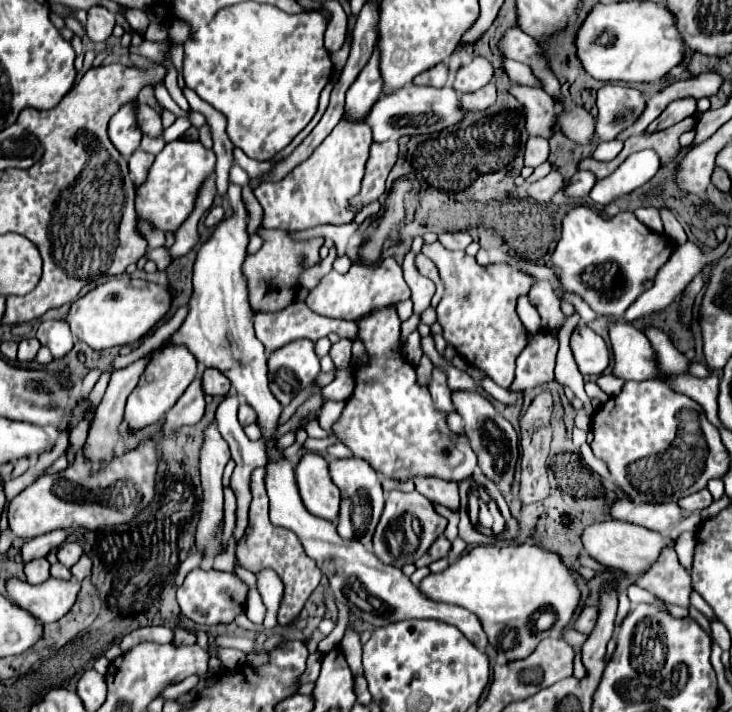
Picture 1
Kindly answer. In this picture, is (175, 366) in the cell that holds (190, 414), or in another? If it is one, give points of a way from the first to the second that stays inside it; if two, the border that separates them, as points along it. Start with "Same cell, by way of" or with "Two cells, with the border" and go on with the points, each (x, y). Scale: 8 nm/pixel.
Two cells, with the border (163, 419), (173, 408), (173, 405), (177, 403), (179, 397), (183, 396), (185, 389), (189, 387), (191, 381), (195, 380), (198, 362)

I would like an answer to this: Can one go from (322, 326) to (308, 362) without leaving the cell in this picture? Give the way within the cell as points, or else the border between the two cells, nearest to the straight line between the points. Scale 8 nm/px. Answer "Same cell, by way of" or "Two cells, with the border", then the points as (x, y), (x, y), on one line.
Two cells, with the border (268, 354), (275, 352), (275, 349), (284, 348), (285, 345), (291, 344), (291, 341), (311, 340), (312, 342), (314, 342)

